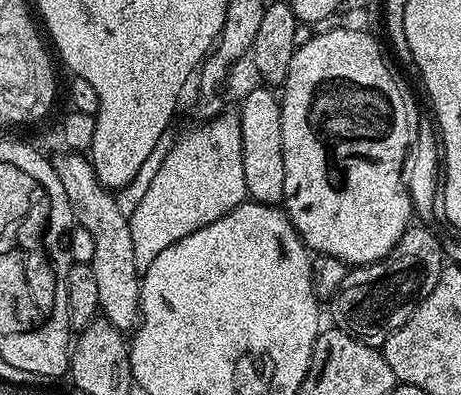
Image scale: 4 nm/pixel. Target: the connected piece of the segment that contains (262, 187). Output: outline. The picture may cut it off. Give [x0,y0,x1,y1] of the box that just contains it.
[241,86,285,205]

